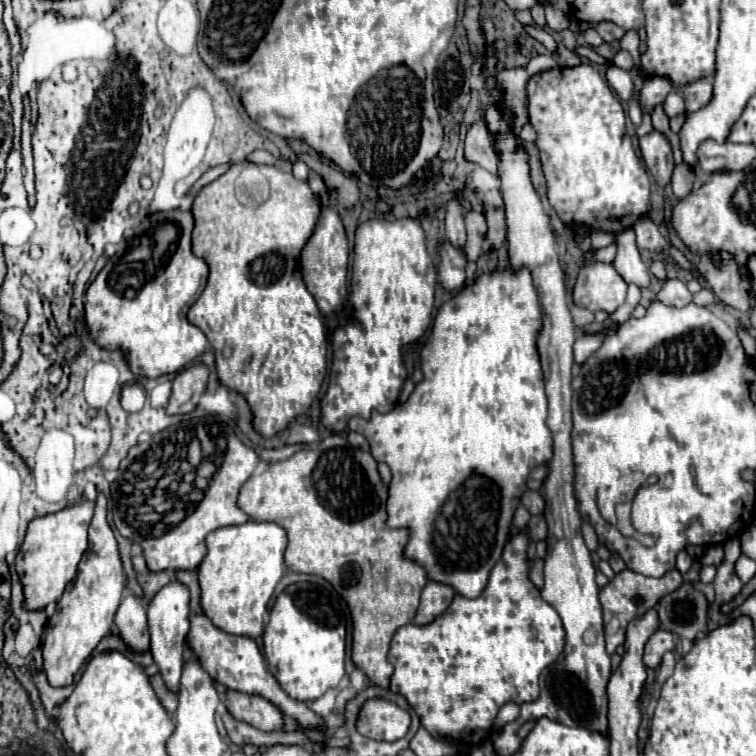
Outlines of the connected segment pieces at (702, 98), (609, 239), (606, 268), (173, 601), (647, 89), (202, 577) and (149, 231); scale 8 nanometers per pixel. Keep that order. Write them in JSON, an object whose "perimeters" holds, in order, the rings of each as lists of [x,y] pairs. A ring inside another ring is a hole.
{"perimeters":[[[[709,77],[697,79],[697,81],[693,81],[693,83],[689,83],[689,85],[683,87],[683,95],[685,95],[685,107],[687,107],[687,111],[689,113],[699,111],[713,97],[713,83],[711,83]]],[[[593,229],[593,231],[591,231],[591,243],[593,243],[595,249],[607,247],[607,245],[613,243],[613,233],[603,231],[603,229]]],[[[595,261],[581,267],[573,287],[573,301],[589,311],[603,309],[613,313],[619,305],[623,305],[625,293],[627,283],[615,271],[615,267]]],[[[171,581],[167,583],[149,603],[149,633],[151,633],[151,653],[155,663],[159,665],[159,671],[167,683],[169,689],[179,691],[179,677],[181,677],[181,667],[183,667],[183,651],[185,651],[185,641],[189,633],[189,587]]],[[[653,75],[647,79],[645,87],[641,89],[641,97],[639,101],[645,105],[647,111],[651,111],[657,103],[663,103],[667,93],[673,89],[673,83],[667,79],[667,77],[661,77],[661,75]]],[[[249,521],[243,525],[231,525],[231,527],[221,527],[213,531],[207,539],[209,551],[205,559],[199,565],[199,583],[201,583],[201,607],[203,613],[213,621],[215,627],[229,635],[241,635],[241,637],[259,637],[263,633],[263,619],[267,613],[269,599],[281,581],[285,573],[285,549],[287,549],[287,533],[281,525],[273,521]]],[[[175,209],[151,213],[147,221],[135,227],[135,241],[129,243],[127,251],[123,255],[109,257],[109,263],[87,289],[85,319],[93,341],[105,349],[121,347],[127,351],[129,367],[135,375],[159,377],[165,373],[177,373],[207,349],[205,333],[187,319],[189,307],[199,299],[209,277],[209,265],[205,259],[193,255],[191,251],[193,227],[195,219],[191,211]]]]}

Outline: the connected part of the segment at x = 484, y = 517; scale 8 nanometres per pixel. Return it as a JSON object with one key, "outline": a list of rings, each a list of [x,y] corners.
{"outline":[[[507,265],[501,271],[493,273],[483,273],[471,287],[465,287],[459,291],[455,297],[451,297],[447,303],[441,305],[441,309],[435,315],[431,333],[427,337],[427,343],[421,351],[421,371],[423,371],[423,381],[415,385],[415,391],[407,399],[407,403],[395,407],[389,413],[377,413],[373,411],[369,421],[363,421],[361,417],[353,417],[349,421],[349,429],[363,433],[371,445],[373,457],[377,461],[385,461],[391,471],[393,479],[389,483],[389,527],[409,527],[413,531],[409,539],[409,547],[405,547],[405,555],[411,559],[417,559],[427,571],[429,579],[441,581],[451,585],[457,593],[465,597],[477,597],[487,583],[489,571],[493,565],[501,559],[503,545],[507,541],[507,531],[513,521],[515,509],[521,505],[521,495],[527,491],[527,477],[529,473],[541,465],[547,463],[553,457],[553,441],[551,441],[551,431],[547,427],[547,395],[545,395],[545,383],[543,383],[543,369],[541,369],[541,359],[537,351],[537,337],[541,333],[541,301],[539,293],[533,285],[533,275],[529,267],[517,267],[513,269]]]}

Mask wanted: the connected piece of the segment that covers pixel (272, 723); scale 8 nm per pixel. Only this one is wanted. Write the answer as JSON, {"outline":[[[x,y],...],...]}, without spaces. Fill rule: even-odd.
{"outline":[[[227,691],[227,709],[237,721],[249,723],[265,733],[283,729],[283,713],[269,703],[267,699],[261,699],[259,695],[245,695],[237,691]]]}

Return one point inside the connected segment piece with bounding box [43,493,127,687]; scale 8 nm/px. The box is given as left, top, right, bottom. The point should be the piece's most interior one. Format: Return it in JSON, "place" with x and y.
{"place":[82,619]}

